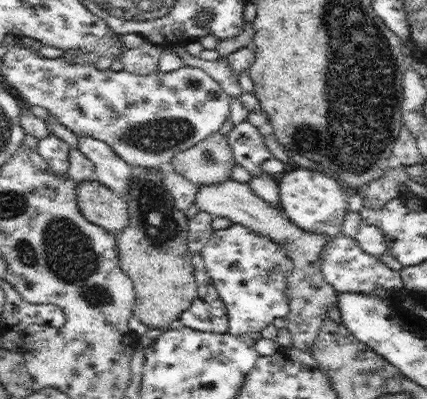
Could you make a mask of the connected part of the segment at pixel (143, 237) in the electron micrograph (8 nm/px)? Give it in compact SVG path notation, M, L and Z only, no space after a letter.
M162 168L160 170L153 170L153 169L142 169L142 170L137 170L134 171L134 176L132 177L131 180L131 189L129 189L129 193L125 196L125 199L127 201L127 206L128 206L128 224L119 232L117 233L116 236L116 242L117 242L117 249L119 252L119 264L121 265L121 269L123 269L123 272L125 273L125 275L127 275L127 277L129 277L129 279L131 279L131 281L133 282L135 291L136 291L136 296L135 296L135 303L132 309L132 313L133 315L139 319L140 321L142 321L143 323L145 323L145 325L147 325L149 327L149 329L157 329L157 328L161 328L163 330L172 327L174 325L177 324L177 320L179 319L179 316L183 313L183 311L185 311L190 305L191 302L197 297L197 284L195 281L195 273L194 273L194 268L193 268L193 263L192 263L192 255L189 253L188 250L188 218L185 216L185 212L184 211L179 211L179 209L177 209L177 207L175 207L175 203L174 203L174 199L171 196L171 193L169 193L166 189L165 189L165 185L163 184L163 177L161 177L161 170L163 171L165 168Z

